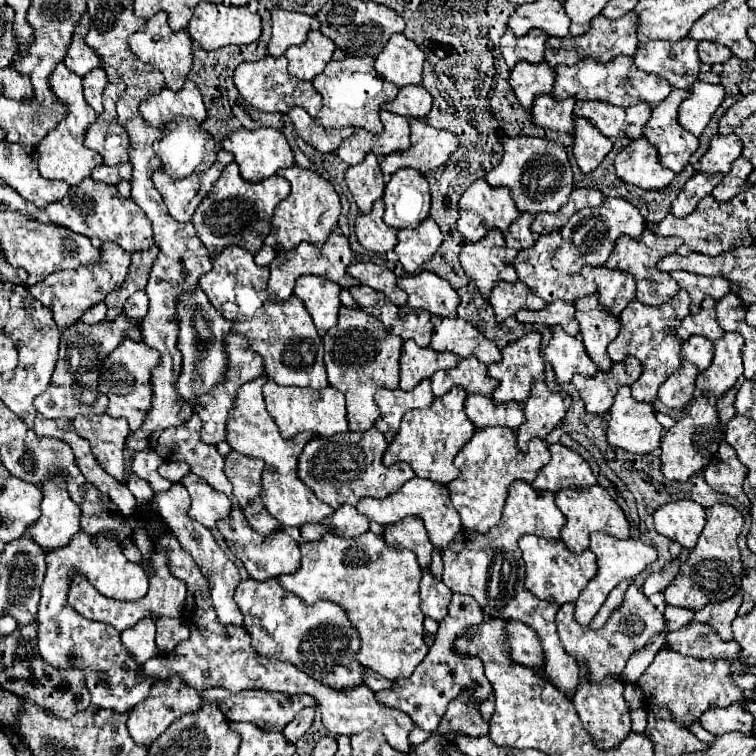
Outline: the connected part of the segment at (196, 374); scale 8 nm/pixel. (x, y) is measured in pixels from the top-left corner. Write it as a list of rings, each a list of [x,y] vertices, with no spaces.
[[[198,287],[194,293],[186,293],[180,297],[178,303],[178,315],[180,315],[180,339],[178,349],[184,355],[182,375],[178,377],[178,395],[186,399],[188,403],[196,405],[198,397],[210,391],[216,383],[222,383],[222,377],[226,373],[226,353],[224,353],[224,335],[230,331],[232,321],[224,319],[220,311],[212,307],[212,303],[206,299],[204,291]]]

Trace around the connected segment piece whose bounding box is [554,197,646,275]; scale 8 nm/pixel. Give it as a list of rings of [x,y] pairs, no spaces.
[[[608,197],[604,203],[596,209],[584,209],[570,217],[570,221],[560,229],[562,245],[558,249],[558,255],[554,255],[554,267],[562,273],[580,273],[584,265],[590,267],[602,267],[606,259],[610,257],[614,243],[618,237],[628,235],[632,239],[640,239],[642,231],[646,229],[646,221],[642,219],[640,211],[630,205],[622,197]]]

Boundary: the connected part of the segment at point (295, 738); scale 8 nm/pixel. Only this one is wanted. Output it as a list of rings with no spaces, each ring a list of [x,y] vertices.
[[[316,705],[302,709],[302,711],[294,717],[294,721],[290,721],[290,725],[284,729],[284,737],[286,737],[290,743],[298,743],[304,735],[308,735],[308,729],[312,727],[314,719],[316,719]]]

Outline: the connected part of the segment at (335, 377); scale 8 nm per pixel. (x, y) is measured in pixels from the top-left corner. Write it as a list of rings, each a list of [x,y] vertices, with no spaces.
[[[340,309],[338,325],[324,335],[324,363],[328,371],[328,383],[346,397],[346,419],[350,431],[366,431],[374,427],[378,419],[378,407],[374,393],[378,387],[396,389],[400,381],[400,353],[402,339],[390,335],[378,319],[366,315],[360,309]]]

